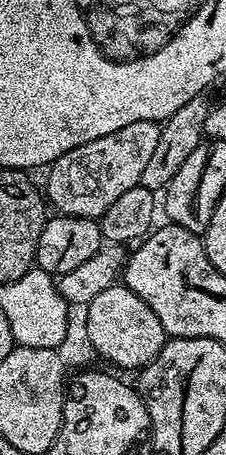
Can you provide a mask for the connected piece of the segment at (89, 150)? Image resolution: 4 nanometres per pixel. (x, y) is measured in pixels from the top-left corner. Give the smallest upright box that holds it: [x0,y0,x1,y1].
[43,119,162,220]

